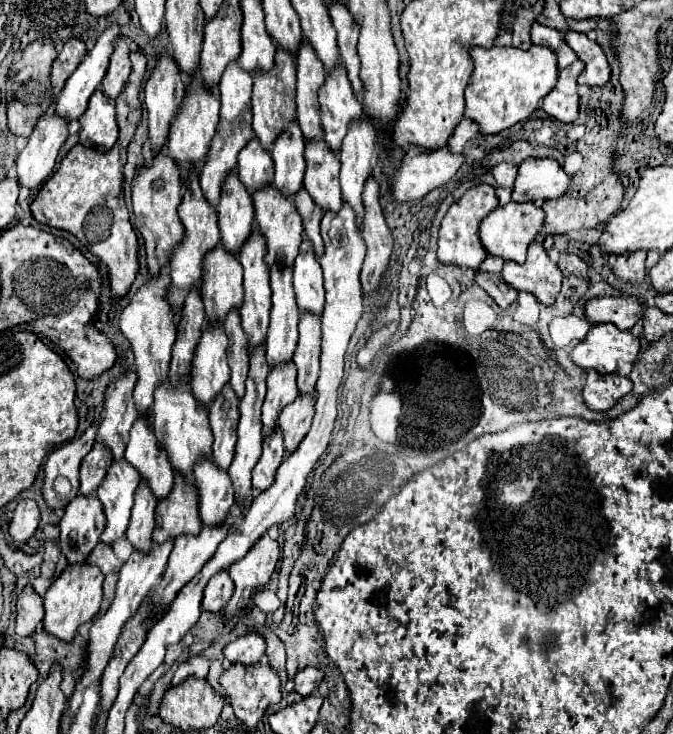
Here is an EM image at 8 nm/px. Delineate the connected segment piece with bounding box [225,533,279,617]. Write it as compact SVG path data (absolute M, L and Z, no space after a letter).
M265 533L259 539L259 543L255 543L251 551L247 551L243 559L235 561L229 567L229 575L235 583L235 593L225 607L227 617L233 617L245 611L253 591L261 589L273 575L277 559L279 559L279 545L269 537L269 533Z

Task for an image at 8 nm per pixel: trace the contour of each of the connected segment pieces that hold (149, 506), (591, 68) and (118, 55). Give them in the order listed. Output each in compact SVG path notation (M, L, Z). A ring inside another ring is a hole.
M141 479L137 491L135 491L135 505L133 505L133 513L131 513L131 523L127 527L125 537L133 543L133 547L137 551L149 551L153 547L153 527L155 527L155 513L157 507L157 499L153 495L153 491L147 487L147 481Z
M567 31L563 39L577 53L577 57L585 63L585 69L577 77L577 83L589 85L589 87L603 87L609 81L609 73L611 73L603 49L595 41L587 39L587 35L575 33L575 31Z
M121 39L115 45L115 51L111 55L111 63L107 69L107 75L103 79L101 91L105 93L105 97L109 101L115 101L117 95L123 91L127 79L129 79L129 71L131 71L131 61L129 61L129 47L127 43Z

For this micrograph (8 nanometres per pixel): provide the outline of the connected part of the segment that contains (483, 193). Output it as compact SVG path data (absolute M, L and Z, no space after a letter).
M475 185L471 187L459 201L455 201L447 215L441 221L441 229L439 229L439 247L437 247L437 259L441 263L453 263L459 267L467 267L467 269L479 269L479 265L483 263L483 259L487 257L481 241L479 241L479 223L481 219L491 213L497 207L497 195L495 189L491 185Z

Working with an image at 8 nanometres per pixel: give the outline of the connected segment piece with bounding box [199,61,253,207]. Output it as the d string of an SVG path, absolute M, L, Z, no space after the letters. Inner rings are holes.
M237 61L229 63L227 69L221 75L219 81L219 91L221 91L221 113L219 113L219 125L217 125L217 133L211 139L211 147L207 151L203 169L201 169L201 189L207 197L207 201L217 207L219 203L219 195L221 195L221 183L227 177L229 171L233 171L237 167L237 155L243 149L243 145L247 145L247 141L251 141L253 137L253 129L251 129L251 89L253 89L253 77L249 71L241 69Z

